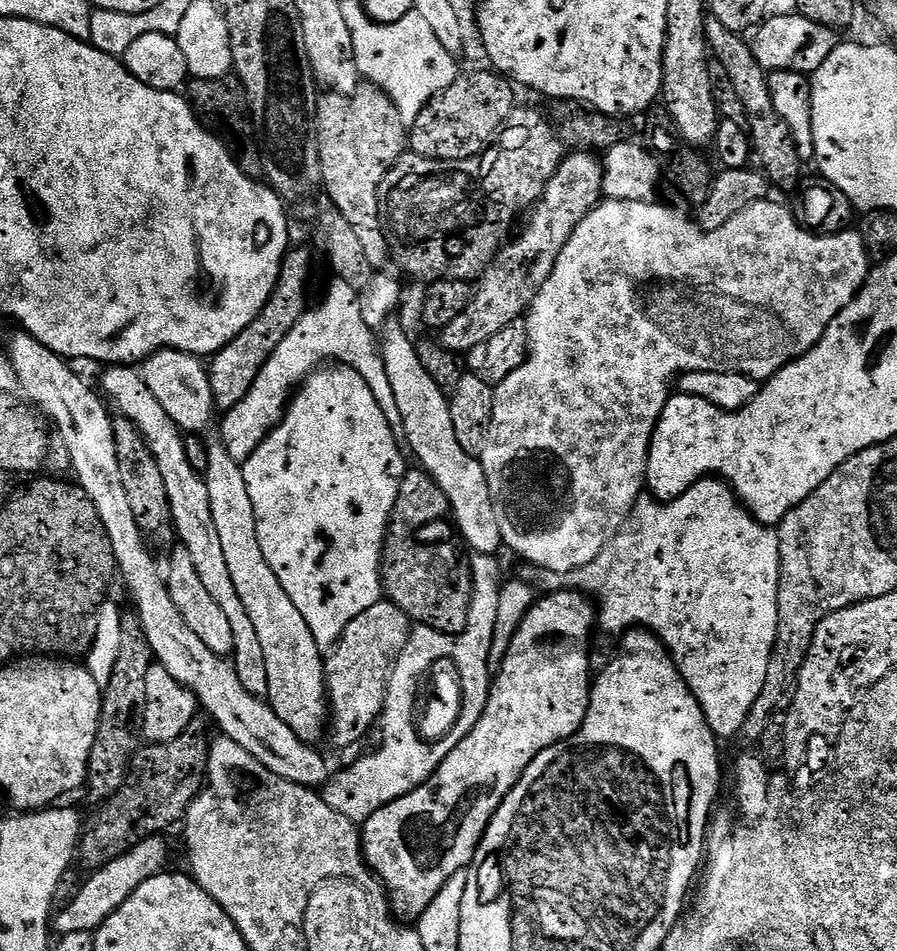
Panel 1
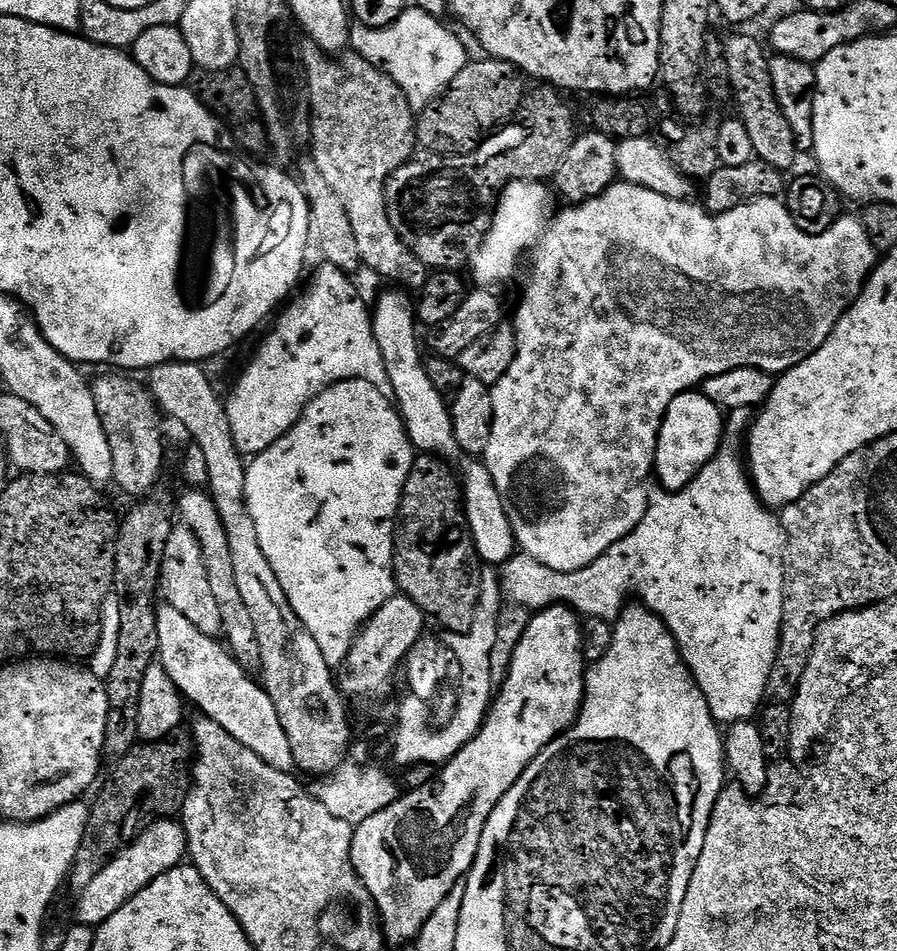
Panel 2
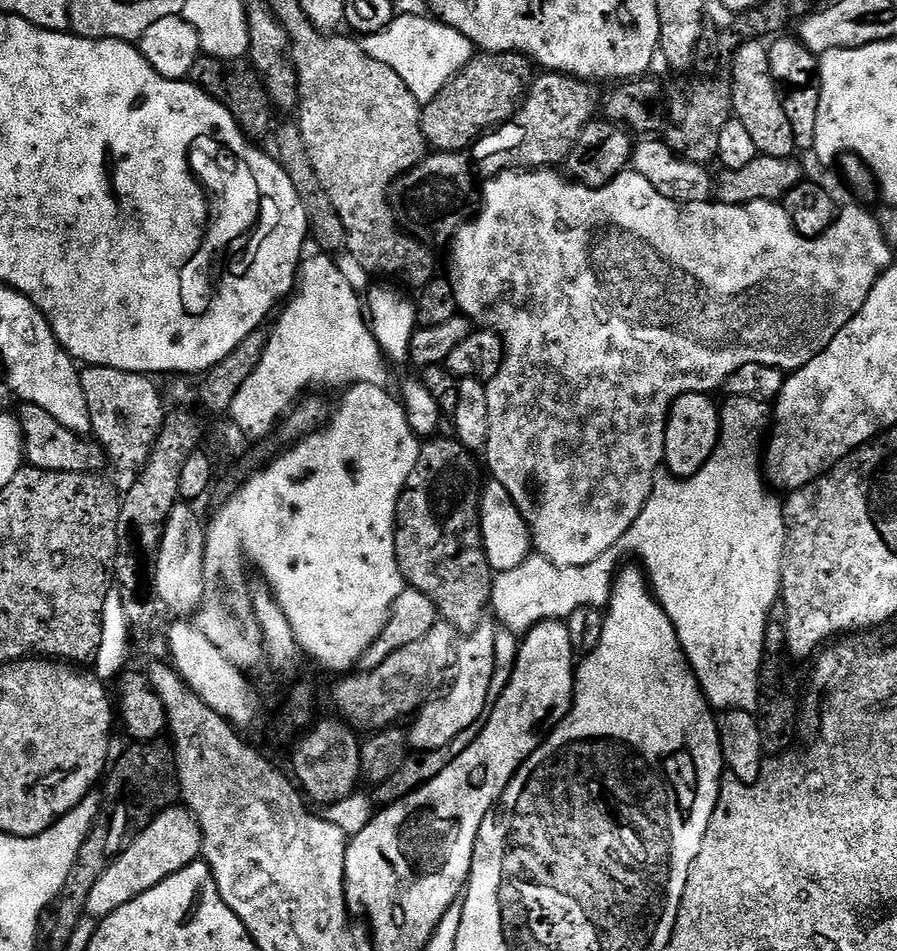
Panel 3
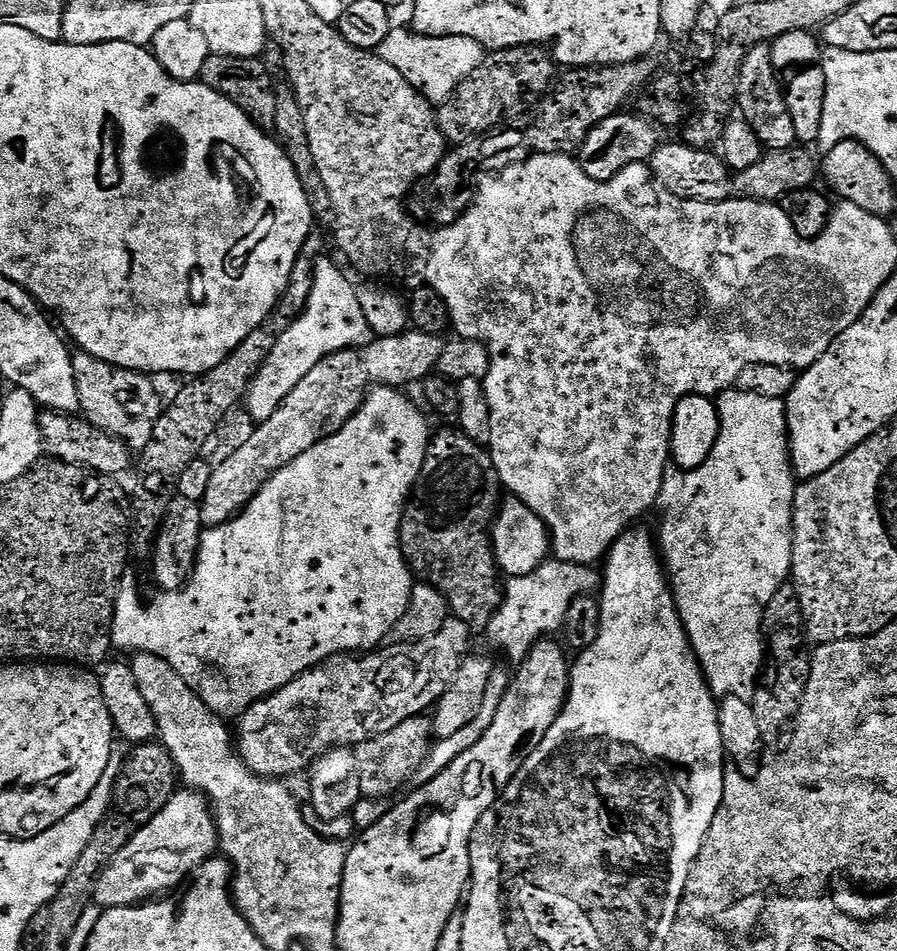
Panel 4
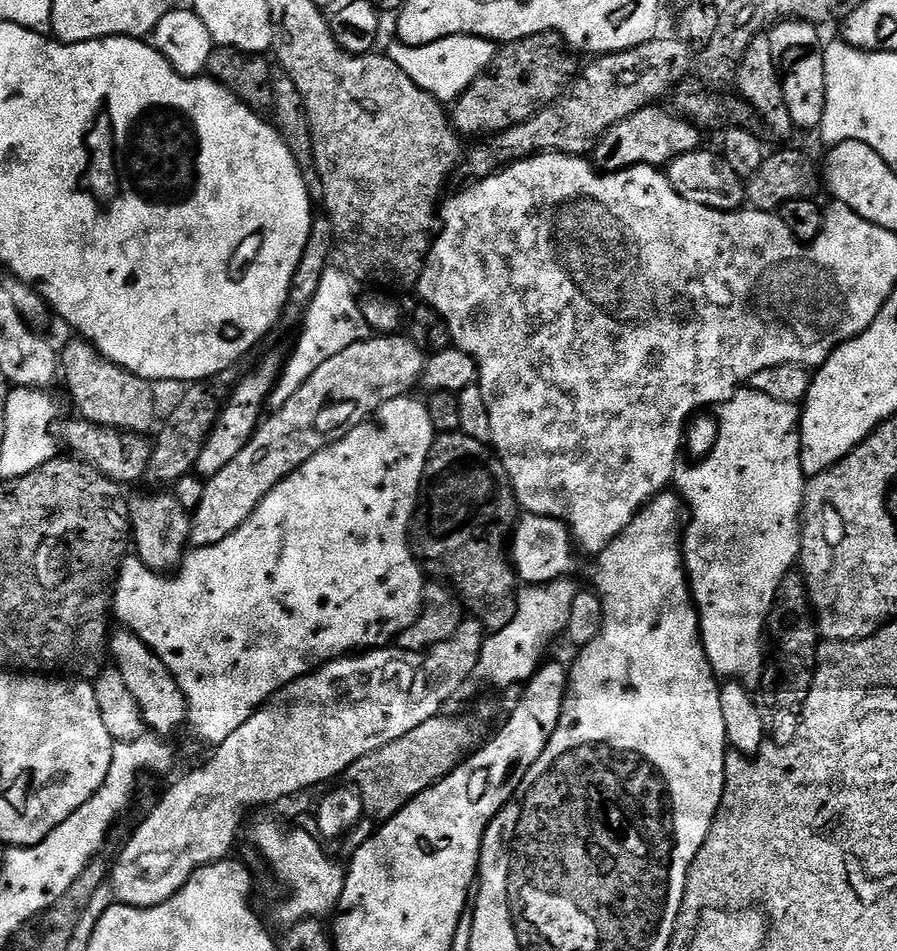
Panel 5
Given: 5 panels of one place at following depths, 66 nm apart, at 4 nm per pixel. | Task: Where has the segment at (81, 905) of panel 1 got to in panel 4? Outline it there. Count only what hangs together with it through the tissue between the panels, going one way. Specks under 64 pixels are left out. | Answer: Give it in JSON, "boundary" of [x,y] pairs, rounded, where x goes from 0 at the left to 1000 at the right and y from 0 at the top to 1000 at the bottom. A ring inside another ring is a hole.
{"boundary":[[[197,831],[190,839],[190,843],[185,843],[185,848],[181,848],[181,852],[172,856],[172,860],[167,860],[167,864],[163,864],[163,869],[158,869],[158,873],[154,873],[154,877],[149,877],[149,881],[145,881],[138,893],[125,903],[125,910],[116,916],[109,927],[106,950],[119,957],[146,955],[168,947],[177,943],[174,942],[177,938],[187,938],[191,934],[198,933],[201,928],[204,931],[219,914],[237,903],[242,896],[241,864],[231,840],[217,831]]]}

